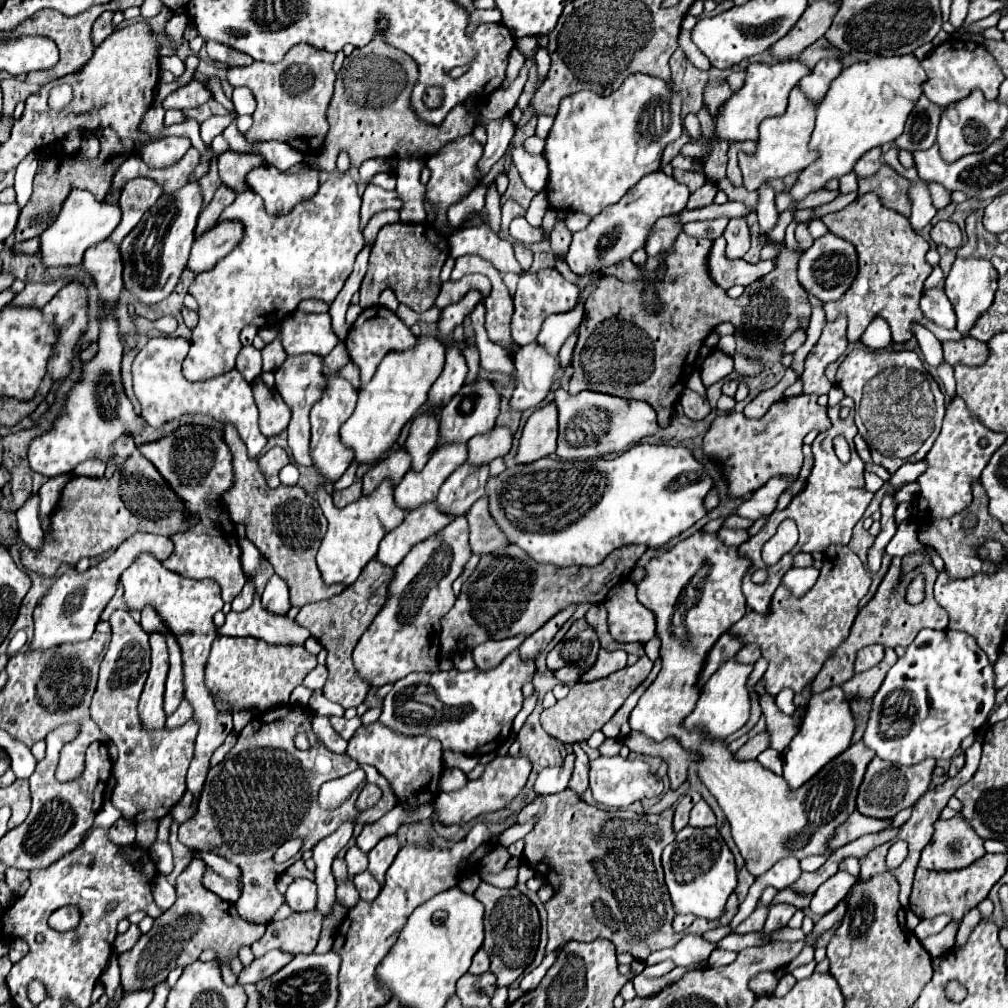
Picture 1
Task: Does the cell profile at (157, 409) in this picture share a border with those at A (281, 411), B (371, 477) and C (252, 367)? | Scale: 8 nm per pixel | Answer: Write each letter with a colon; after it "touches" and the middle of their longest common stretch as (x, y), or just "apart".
A: touches (258, 413)
B: apart
C: touches (243, 376)

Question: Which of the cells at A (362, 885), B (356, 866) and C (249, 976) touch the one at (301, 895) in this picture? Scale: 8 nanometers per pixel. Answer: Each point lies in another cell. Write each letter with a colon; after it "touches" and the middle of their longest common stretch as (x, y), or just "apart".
A: apart
B: apart
C: apart

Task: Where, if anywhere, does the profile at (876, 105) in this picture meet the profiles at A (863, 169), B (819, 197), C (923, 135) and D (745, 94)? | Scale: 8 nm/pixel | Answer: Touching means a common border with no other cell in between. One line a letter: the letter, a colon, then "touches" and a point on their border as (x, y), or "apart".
A: touches (862, 155)
B: touches (809, 195)
C: touches (907, 116)
D: apart

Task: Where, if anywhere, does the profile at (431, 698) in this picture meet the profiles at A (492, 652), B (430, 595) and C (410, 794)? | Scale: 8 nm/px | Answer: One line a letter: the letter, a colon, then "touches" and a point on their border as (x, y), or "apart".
A: touches (497, 664)
B: touches (416, 671)
C: touches (412, 735)

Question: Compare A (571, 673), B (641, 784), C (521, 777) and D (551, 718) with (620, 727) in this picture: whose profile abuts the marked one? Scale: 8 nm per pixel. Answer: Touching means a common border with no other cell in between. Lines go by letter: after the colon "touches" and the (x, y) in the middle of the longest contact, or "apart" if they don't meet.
A: apart
B: apart
C: apart
D: touches (628, 696)

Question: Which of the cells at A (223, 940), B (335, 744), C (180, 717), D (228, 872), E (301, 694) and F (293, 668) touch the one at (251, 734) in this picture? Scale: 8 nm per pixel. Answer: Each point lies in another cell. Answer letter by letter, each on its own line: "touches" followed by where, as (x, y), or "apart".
A: touches (244, 918)
B: touches (313, 730)
C: apart
D: touches (224, 858)
E: touches (298, 704)
F: touches (273, 708)

